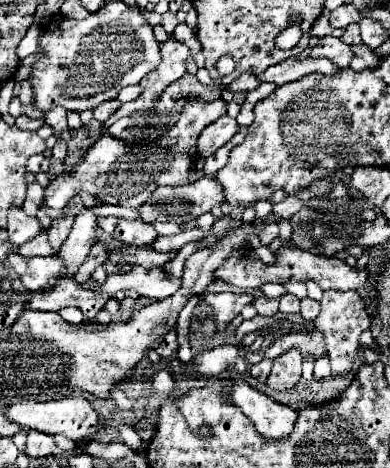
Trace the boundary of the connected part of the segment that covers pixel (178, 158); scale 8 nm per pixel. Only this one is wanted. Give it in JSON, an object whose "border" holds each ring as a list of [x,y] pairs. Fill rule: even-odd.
{"border":[[[187,99],[187,107],[183,107],[179,121],[165,133],[161,131],[151,141],[131,145],[123,139],[105,133],[71,171],[59,175],[55,181],[49,183],[49,187],[45,189],[43,203],[53,209],[63,209],[71,197],[79,195],[81,191],[87,191],[89,195],[95,195],[105,203],[139,207],[159,185],[185,185],[191,167],[199,159],[199,153],[195,151],[199,133],[221,115],[225,115],[223,99],[207,103],[199,99]]]}

